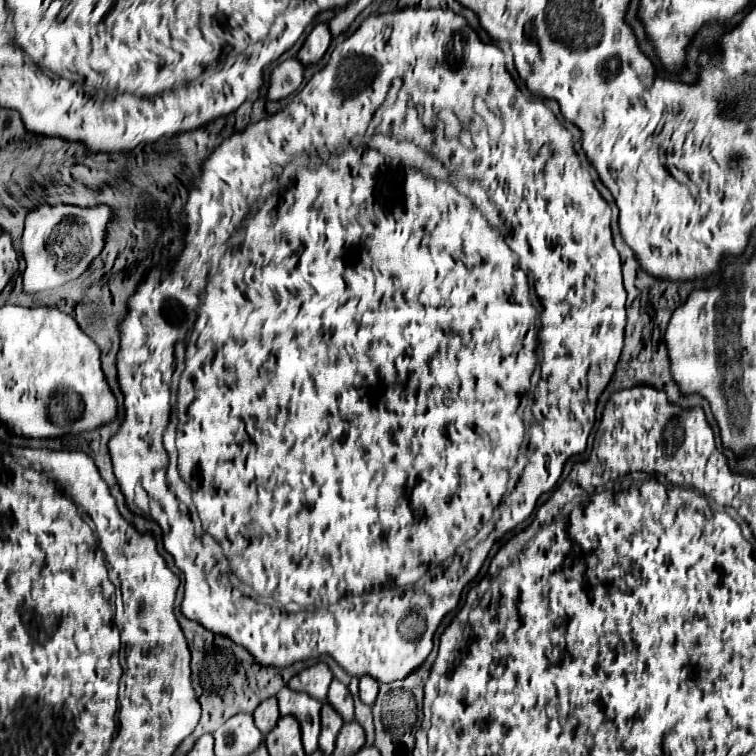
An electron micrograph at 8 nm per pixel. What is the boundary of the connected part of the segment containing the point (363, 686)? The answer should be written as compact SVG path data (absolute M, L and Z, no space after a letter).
M361 677L359 681L359 699L365 703L365 705L373 705L375 699L377 699L377 693L379 693L379 683L371 677Z

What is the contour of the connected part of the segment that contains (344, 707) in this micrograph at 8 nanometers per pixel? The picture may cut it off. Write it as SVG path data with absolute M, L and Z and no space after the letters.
M335 679L331 681L329 693L327 693L327 703L343 717L345 723L353 721L353 699L343 683L339 683Z

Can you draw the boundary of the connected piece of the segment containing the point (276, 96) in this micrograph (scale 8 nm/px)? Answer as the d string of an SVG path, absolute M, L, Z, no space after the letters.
M285 59L271 71L267 99L279 101L289 97L301 85L301 81L303 81L303 65L299 63L299 59Z

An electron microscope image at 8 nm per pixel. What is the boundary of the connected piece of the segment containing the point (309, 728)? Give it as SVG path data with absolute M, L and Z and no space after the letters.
M283 687L279 691L277 699L279 699L281 715L293 715L299 721L305 755L311 755L313 751L317 751L317 739L319 739L319 731L321 731L319 713L321 713L323 703L305 693L291 691L289 687Z

